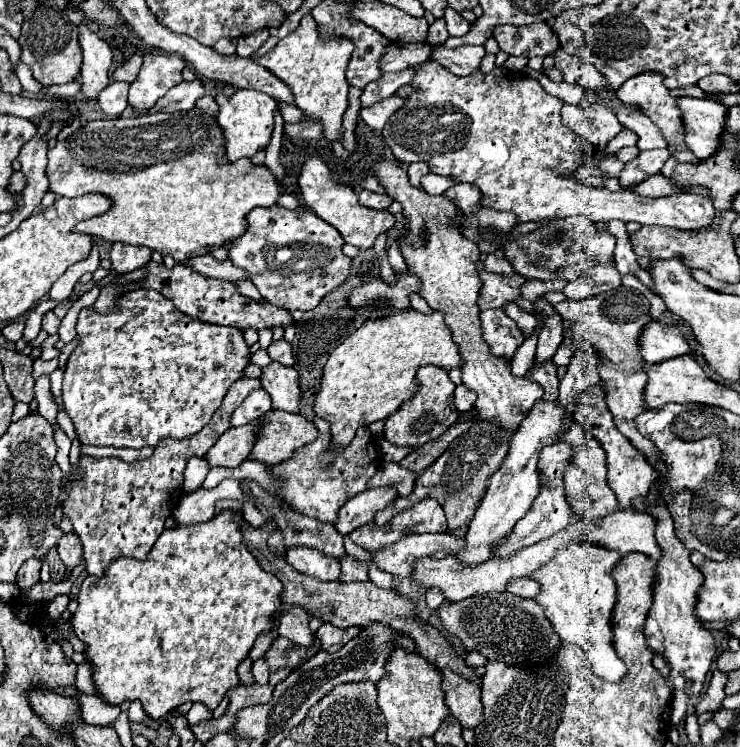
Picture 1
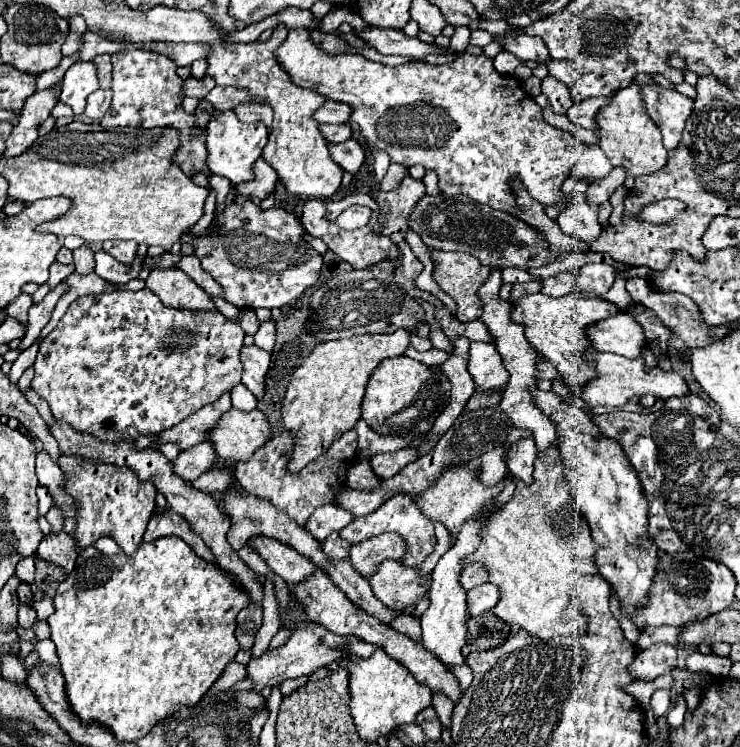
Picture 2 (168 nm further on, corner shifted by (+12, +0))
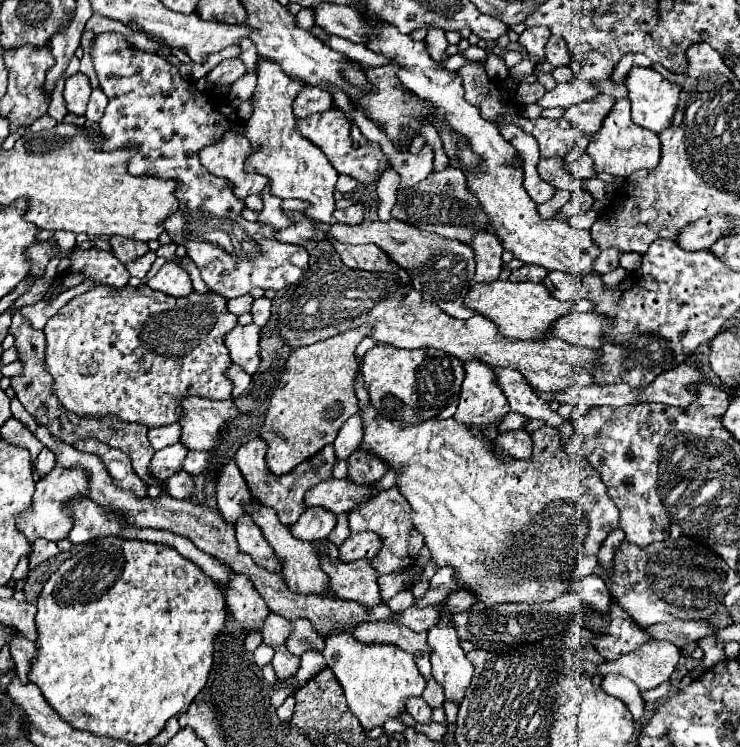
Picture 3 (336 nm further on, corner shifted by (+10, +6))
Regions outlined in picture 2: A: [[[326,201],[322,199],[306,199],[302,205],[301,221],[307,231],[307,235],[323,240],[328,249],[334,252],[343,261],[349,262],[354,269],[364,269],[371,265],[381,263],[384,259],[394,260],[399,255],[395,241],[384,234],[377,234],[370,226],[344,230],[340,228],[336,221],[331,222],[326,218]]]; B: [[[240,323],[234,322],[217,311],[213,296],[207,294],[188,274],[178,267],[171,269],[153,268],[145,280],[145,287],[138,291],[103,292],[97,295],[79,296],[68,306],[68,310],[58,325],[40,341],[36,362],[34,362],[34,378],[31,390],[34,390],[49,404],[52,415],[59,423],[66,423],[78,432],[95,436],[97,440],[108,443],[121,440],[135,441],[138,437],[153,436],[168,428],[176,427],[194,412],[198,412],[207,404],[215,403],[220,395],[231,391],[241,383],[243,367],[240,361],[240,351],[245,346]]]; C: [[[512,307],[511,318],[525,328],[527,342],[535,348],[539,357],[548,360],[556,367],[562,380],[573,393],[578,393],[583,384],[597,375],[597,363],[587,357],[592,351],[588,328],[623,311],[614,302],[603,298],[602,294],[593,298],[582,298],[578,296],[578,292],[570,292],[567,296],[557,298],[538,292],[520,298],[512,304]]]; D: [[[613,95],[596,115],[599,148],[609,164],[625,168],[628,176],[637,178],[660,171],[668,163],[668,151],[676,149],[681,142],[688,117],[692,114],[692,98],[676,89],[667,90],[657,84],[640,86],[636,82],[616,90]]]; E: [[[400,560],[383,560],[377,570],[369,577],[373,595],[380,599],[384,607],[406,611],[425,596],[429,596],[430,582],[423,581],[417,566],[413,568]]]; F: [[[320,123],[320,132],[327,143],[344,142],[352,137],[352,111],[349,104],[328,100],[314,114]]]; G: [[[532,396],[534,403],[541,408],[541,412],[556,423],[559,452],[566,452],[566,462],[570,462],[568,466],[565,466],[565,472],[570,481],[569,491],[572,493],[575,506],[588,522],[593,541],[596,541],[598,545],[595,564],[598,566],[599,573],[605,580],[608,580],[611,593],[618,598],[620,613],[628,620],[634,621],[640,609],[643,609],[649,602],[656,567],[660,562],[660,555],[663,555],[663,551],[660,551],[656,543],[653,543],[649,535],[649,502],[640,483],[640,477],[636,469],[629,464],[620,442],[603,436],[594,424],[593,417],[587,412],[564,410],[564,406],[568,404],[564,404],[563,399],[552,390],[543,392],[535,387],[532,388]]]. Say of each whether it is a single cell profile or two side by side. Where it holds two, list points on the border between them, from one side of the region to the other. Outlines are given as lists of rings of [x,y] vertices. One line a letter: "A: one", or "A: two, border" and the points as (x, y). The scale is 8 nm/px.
A: one
B: two, border (144, 287), (147, 287), (169, 307), (188, 309), (190, 311), (216, 311)
C: one
D: two, border (641, 86), (644, 109), (659, 129), (663, 147), (667, 151)
E: one
F: two, border (350, 123), (335, 123), (320, 124)
G: one

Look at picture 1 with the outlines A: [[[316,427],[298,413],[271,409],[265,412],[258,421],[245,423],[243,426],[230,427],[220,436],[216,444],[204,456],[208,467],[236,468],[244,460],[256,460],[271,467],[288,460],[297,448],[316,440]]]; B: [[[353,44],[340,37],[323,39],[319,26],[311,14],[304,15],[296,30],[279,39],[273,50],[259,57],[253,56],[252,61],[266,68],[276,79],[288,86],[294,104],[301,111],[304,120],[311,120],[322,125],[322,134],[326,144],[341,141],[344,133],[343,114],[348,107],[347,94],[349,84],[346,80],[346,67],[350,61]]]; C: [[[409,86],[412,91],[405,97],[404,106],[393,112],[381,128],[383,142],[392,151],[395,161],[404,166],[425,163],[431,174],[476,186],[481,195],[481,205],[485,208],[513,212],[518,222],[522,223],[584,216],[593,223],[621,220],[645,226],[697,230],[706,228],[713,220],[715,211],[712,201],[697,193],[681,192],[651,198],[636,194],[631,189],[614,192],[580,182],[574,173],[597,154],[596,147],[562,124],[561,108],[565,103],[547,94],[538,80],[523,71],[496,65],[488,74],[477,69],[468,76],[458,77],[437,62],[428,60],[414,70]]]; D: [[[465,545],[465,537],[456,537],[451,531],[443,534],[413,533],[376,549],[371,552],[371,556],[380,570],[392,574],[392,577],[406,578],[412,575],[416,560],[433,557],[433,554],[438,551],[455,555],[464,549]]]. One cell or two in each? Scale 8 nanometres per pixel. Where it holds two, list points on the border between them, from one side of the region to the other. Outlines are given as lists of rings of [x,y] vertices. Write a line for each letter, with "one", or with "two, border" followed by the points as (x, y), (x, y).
A: two, border (258, 421), (255, 439), (252, 442), (248, 458)
B: one
C: one
D: one

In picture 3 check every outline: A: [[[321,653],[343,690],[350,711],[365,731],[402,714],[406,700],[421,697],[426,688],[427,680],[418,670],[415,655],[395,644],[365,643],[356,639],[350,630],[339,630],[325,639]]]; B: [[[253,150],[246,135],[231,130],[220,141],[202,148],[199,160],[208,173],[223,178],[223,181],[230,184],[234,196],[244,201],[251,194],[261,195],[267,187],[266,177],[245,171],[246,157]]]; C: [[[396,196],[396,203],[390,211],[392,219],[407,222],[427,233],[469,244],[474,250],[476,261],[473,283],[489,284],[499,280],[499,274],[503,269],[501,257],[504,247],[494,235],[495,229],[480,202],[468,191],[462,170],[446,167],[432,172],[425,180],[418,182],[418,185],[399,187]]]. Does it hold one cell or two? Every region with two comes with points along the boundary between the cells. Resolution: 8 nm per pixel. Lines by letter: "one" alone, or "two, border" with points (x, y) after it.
A: one
B: one
C: two, border (493, 234), (484, 229), (479, 230), (469, 243)

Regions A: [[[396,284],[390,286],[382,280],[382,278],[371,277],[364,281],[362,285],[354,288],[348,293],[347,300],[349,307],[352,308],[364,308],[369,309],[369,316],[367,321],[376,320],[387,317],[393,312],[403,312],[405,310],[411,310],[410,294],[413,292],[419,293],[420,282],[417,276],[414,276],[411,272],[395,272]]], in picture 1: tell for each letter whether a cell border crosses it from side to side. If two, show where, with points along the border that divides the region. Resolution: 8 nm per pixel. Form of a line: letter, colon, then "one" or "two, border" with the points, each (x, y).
A: one

